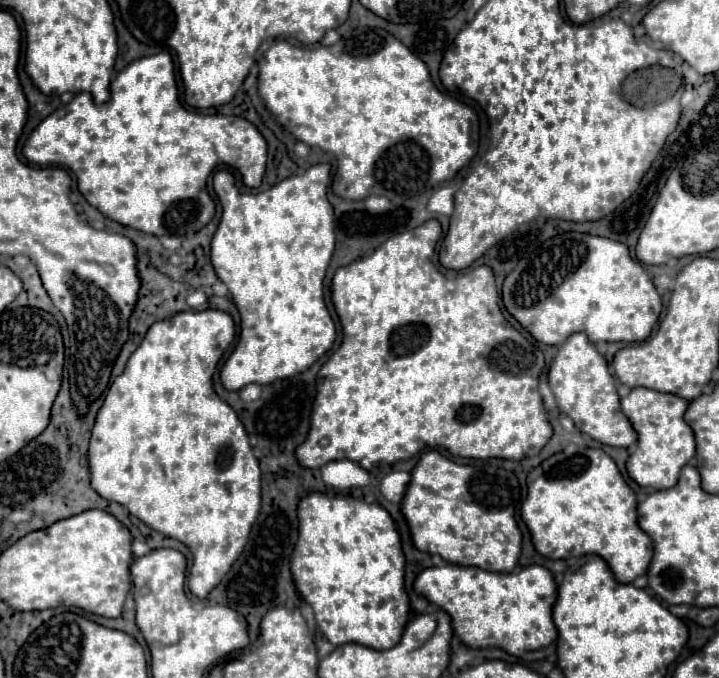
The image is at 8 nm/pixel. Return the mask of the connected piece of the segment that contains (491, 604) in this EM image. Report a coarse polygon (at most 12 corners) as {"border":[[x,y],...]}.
{"border":[[446,564],[416,590],[470,648],[526,662],[558,630],[544,566],[488,572]]}

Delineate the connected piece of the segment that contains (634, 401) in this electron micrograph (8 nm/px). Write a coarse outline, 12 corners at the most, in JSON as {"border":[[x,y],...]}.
{"border":[[634,388],[638,432],[626,468],[640,486],[676,486],[694,458],[688,400]]}

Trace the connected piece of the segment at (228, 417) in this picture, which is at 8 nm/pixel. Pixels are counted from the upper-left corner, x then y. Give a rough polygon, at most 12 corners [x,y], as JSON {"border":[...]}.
{"border":[[220,310],[152,324],[98,410],[92,488],[192,550],[242,554],[260,466],[212,384]]}

